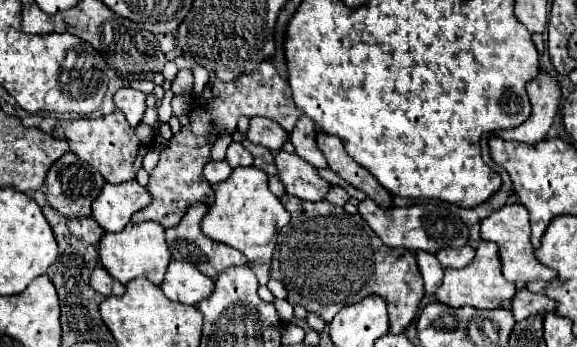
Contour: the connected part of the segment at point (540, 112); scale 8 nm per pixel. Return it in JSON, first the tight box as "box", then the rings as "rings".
{"box":[494,74,560,144],"rings":[[[538,74],[538,78],[528,84],[528,96],[532,102],[532,114],[530,118],[512,130],[496,130],[494,134],[504,138],[504,140],[516,140],[524,144],[536,144],[546,138],[552,120],[558,112],[558,102],[560,102],[560,86],[556,80],[548,74]]]}

